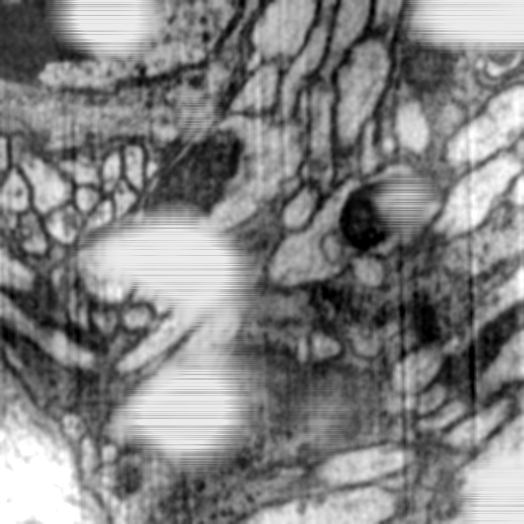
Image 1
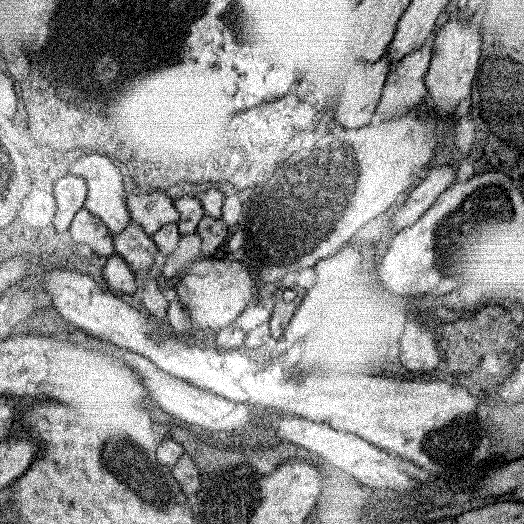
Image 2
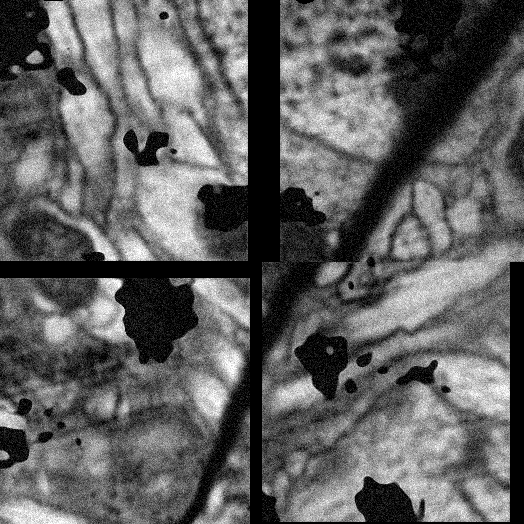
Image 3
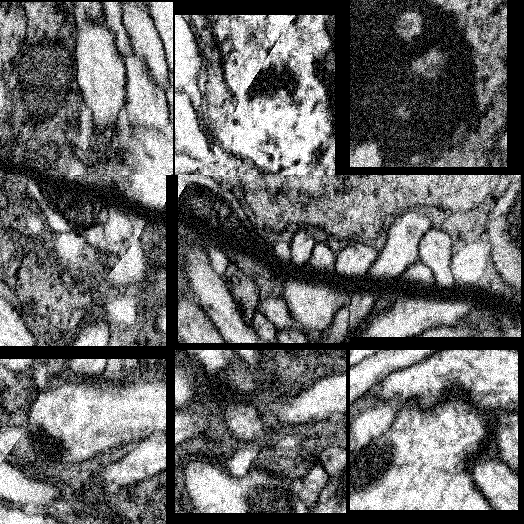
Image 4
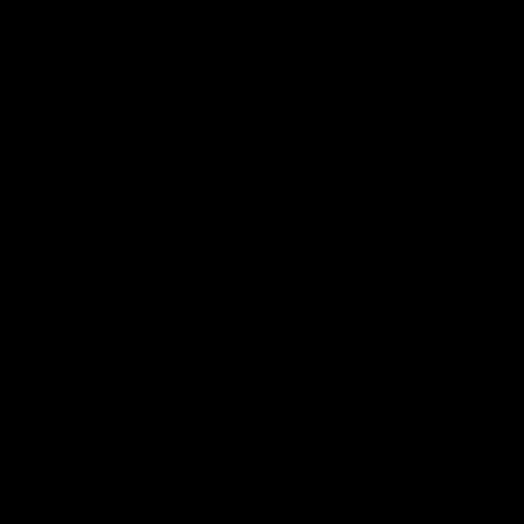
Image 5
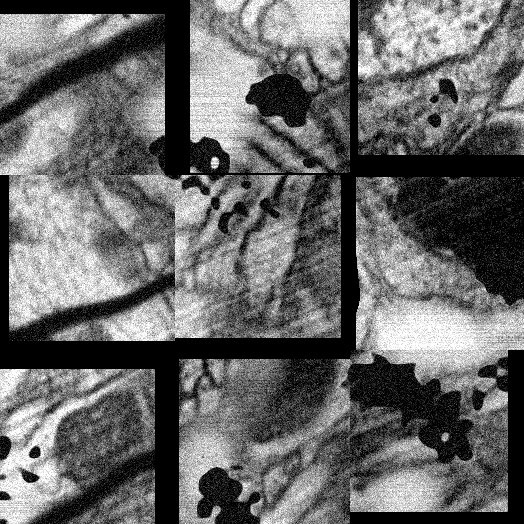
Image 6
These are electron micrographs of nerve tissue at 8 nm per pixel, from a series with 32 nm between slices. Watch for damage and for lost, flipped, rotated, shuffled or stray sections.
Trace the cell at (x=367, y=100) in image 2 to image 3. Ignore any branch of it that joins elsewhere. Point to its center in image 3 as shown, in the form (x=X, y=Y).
(x=188, y=145)

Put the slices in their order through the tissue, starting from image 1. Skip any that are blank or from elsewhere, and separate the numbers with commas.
1, 3, 6, 4, 2

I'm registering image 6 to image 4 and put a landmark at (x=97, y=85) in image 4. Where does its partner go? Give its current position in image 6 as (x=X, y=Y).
(x=273, y=258)

